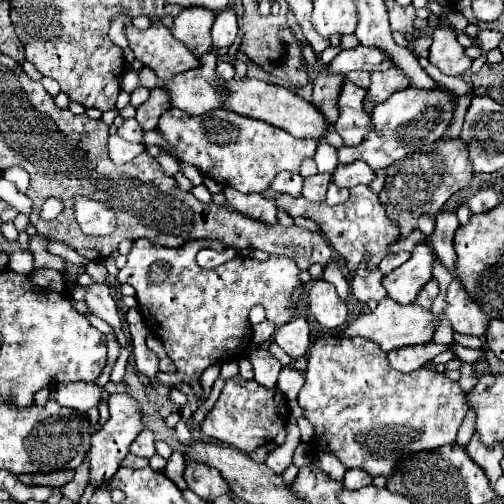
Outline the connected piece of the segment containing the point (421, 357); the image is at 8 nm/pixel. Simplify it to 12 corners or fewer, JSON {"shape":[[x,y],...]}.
{"shape":[[437,343],[395,349],[387,355],[399,373],[411,373],[435,355],[451,351]]}

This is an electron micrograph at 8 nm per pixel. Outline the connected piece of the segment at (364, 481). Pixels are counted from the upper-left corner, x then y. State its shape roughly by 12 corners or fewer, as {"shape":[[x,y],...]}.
{"shape":[[349,469],[343,487],[361,489],[371,485],[373,477],[363,469]]}

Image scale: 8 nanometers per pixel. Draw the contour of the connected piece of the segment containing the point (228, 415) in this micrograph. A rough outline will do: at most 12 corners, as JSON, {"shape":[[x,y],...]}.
{"shape":[[225,381],[205,435],[251,453],[289,421],[279,389]]}

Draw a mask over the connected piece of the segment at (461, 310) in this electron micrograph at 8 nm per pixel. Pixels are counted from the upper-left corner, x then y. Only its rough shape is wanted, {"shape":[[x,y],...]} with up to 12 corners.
{"shape":[[459,279],[443,315],[455,333],[483,337],[489,319]]}

